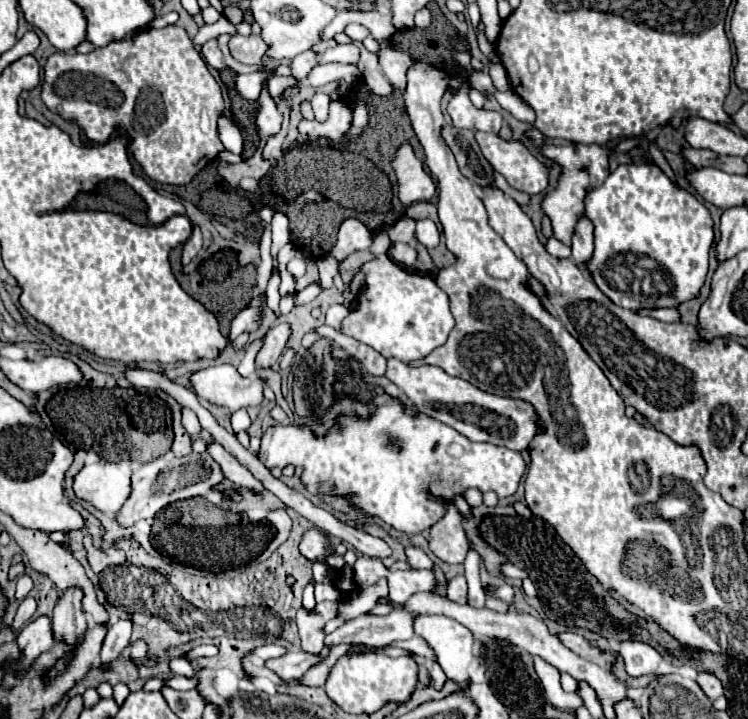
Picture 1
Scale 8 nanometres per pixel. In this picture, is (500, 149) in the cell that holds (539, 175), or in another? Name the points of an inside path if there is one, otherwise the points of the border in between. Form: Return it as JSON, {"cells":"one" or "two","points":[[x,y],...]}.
{"cells":"one","points":[[521,159]]}

